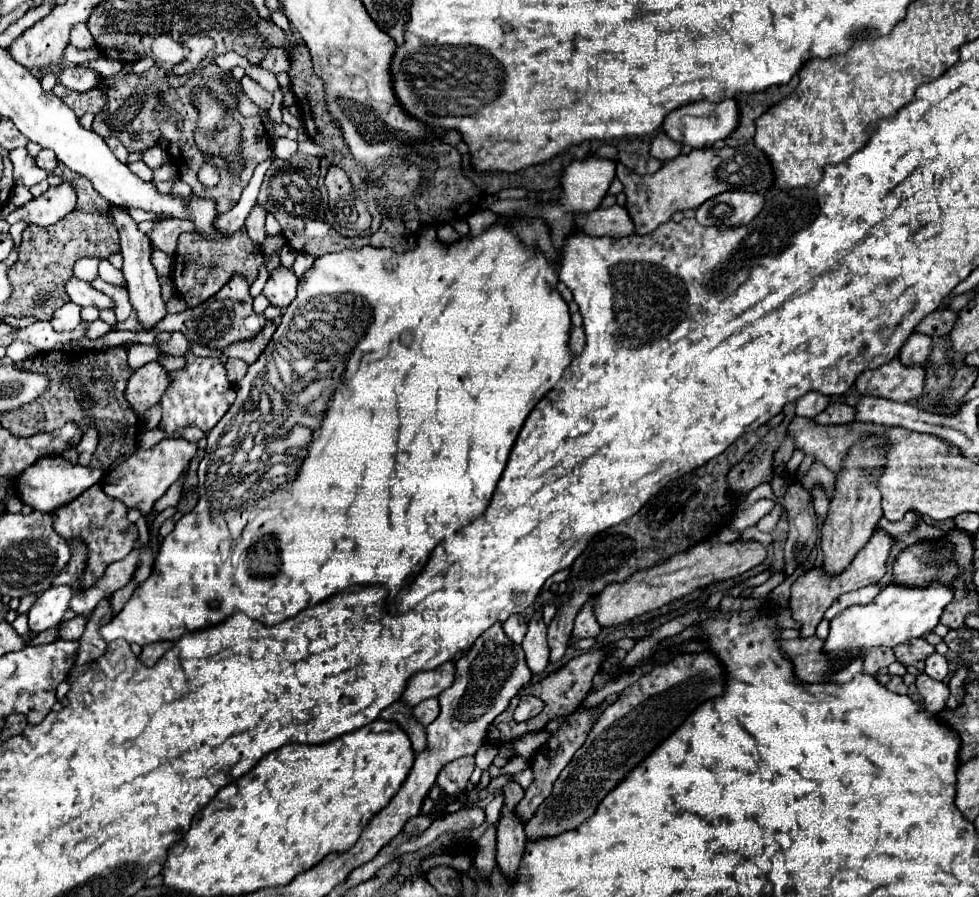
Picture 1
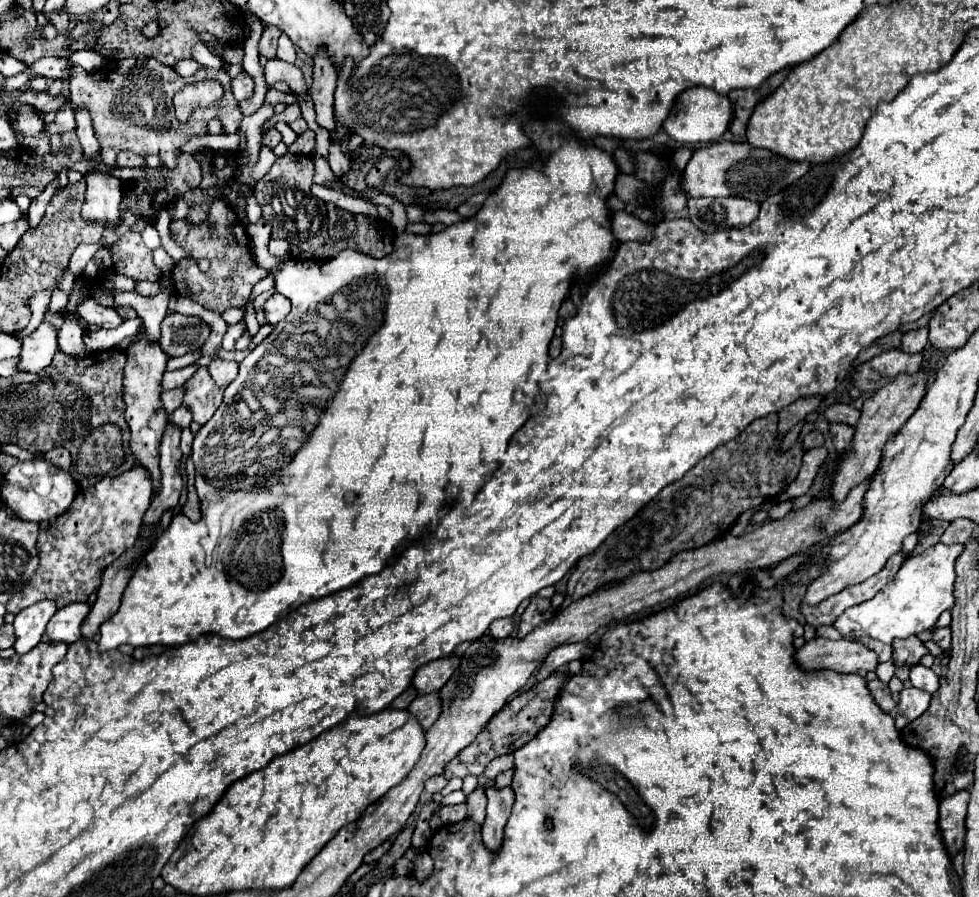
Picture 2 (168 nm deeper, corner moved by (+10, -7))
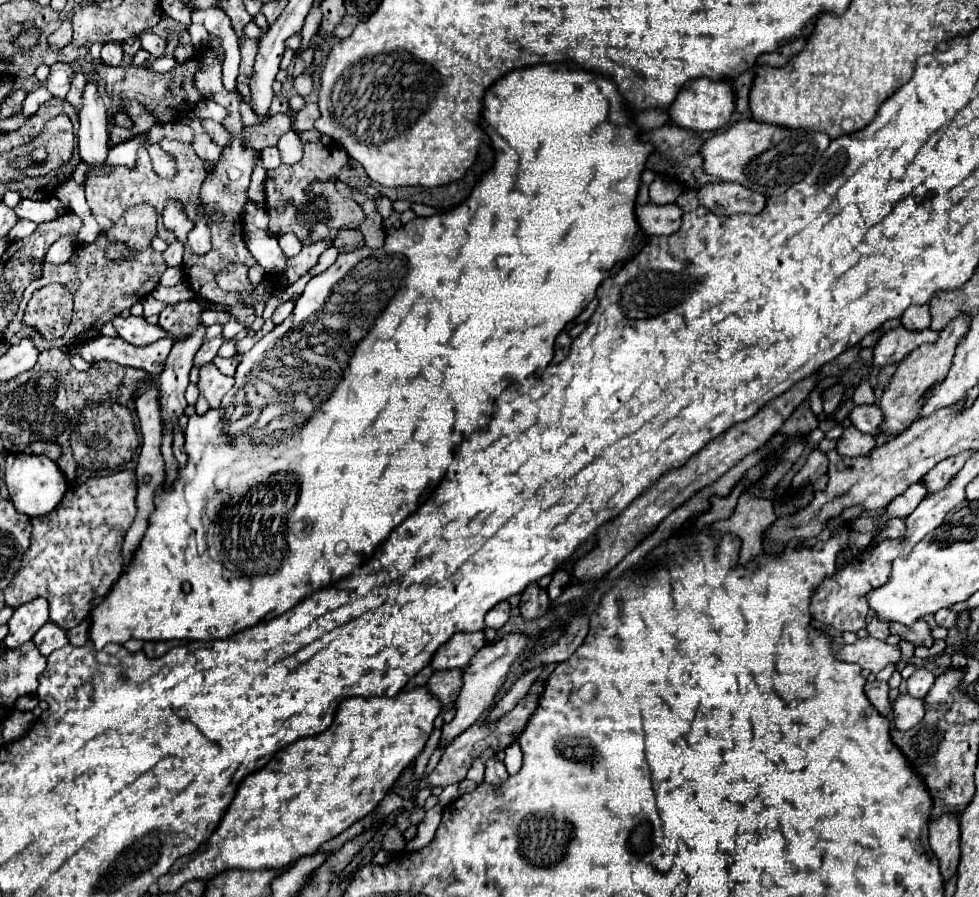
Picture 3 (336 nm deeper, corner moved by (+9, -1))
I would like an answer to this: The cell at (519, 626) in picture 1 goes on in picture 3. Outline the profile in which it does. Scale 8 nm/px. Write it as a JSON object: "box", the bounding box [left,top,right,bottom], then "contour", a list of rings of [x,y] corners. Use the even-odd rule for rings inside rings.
{"box":[486,601,510,629],"contour":[[[502,601],[494,609],[490,609],[490,613],[486,615],[486,627],[500,629],[508,619],[510,619],[510,603]]]}

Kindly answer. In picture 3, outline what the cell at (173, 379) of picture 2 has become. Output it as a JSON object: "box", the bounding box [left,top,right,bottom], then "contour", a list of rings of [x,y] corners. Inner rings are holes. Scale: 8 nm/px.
{"box":[194,337,222,367],"contour":[[[214,337],[214,339],[206,341],[206,343],[198,349],[198,353],[194,355],[194,367],[200,367],[200,365],[204,365],[204,363],[210,363],[210,361],[216,357],[220,345],[222,345],[222,337]]]}

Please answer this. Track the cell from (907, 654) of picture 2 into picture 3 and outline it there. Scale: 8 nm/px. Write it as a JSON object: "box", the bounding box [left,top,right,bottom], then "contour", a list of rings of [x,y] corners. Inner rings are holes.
{"box":[890,621,934,647],"contour":[[[916,621],[912,627],[890,625],[890,633],[898,635],[904,641],[910,641],[914,647],[932,647],[934,639],[930,635],[930,627],[924,621]]]}

